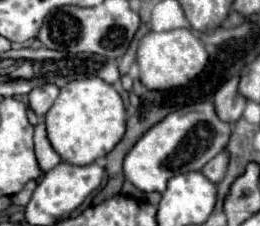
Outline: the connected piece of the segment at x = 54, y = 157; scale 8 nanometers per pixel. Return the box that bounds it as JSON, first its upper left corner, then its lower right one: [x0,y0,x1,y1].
[34,118,62,172]

